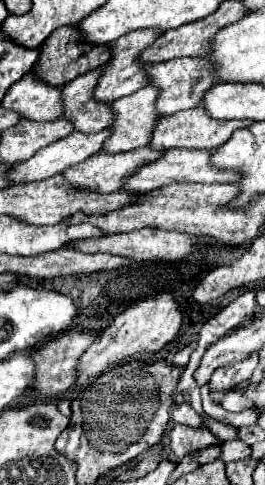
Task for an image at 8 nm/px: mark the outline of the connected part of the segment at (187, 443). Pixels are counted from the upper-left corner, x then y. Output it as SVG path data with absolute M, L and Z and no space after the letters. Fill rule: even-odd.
M173 424L169 430L169 446L177 458L183 458L191 450L201 450L219 440L207 428L191 428L183 424Z

